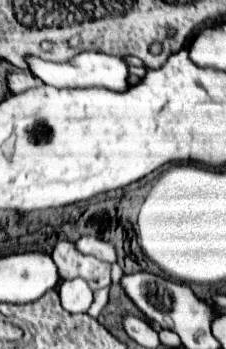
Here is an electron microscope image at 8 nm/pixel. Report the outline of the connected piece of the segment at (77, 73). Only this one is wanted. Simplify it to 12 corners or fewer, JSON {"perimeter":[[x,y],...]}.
{"perimeter":[[80,52],[64,64],[24,56],[28,70],[56,88],[122,90],[118,56]]}

